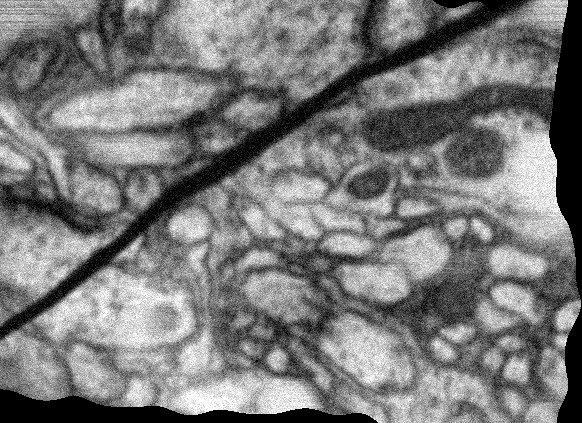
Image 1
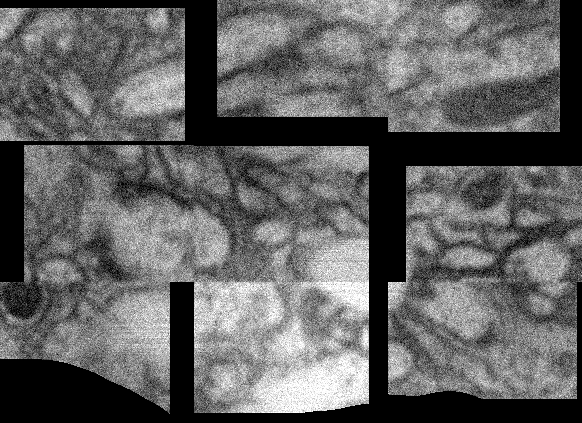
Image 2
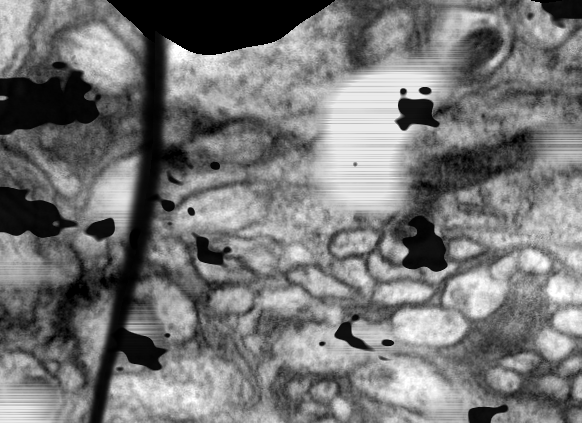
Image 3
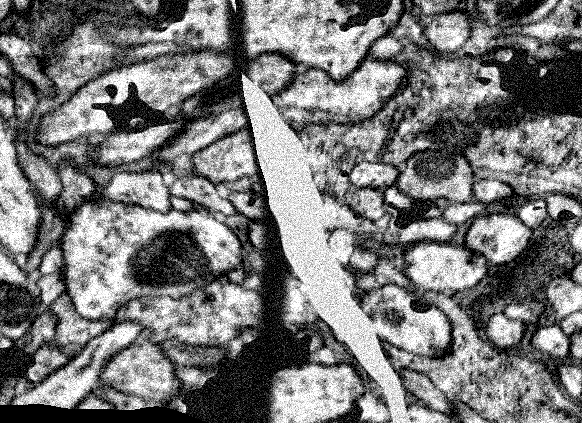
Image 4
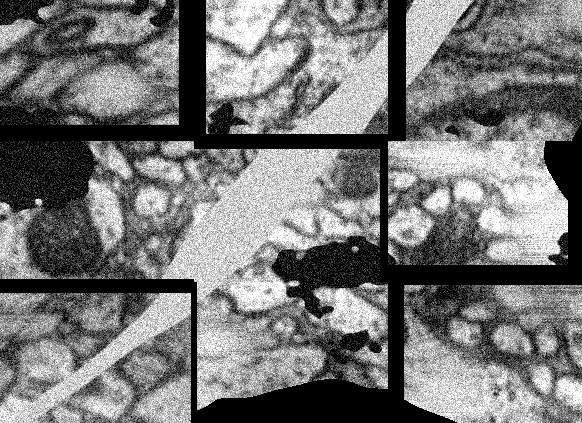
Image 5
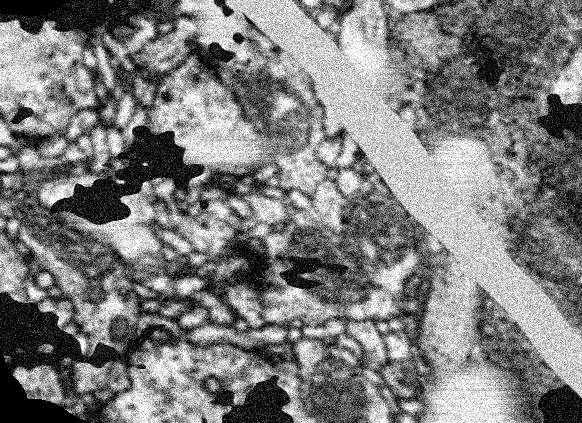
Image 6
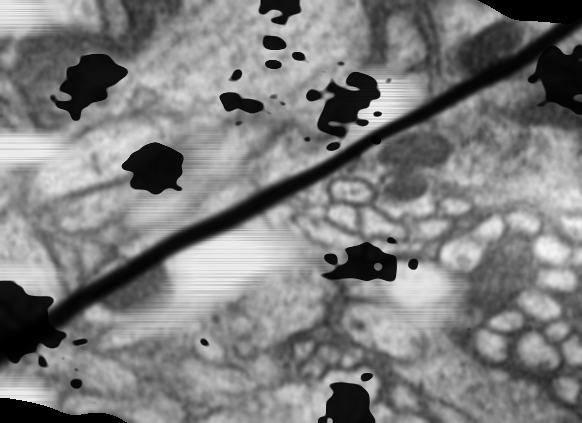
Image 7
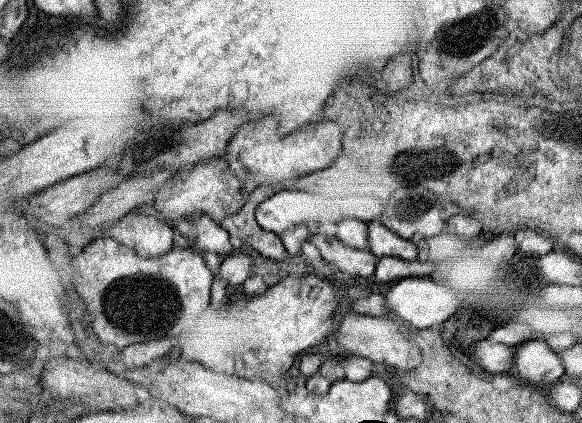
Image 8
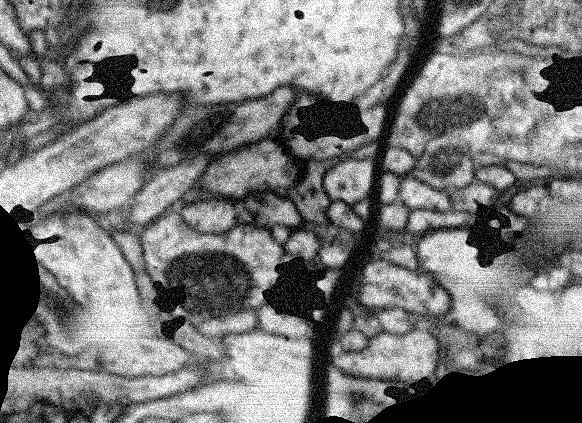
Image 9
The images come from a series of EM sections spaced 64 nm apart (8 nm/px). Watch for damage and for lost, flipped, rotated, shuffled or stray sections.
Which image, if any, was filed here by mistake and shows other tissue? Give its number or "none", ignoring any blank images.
6

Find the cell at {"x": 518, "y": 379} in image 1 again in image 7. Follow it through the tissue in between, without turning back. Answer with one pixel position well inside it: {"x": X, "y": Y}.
{"x": 575, "y": 354}

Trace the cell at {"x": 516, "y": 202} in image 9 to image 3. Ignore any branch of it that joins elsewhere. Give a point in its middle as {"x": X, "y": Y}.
{"x": 505, "y": 267}

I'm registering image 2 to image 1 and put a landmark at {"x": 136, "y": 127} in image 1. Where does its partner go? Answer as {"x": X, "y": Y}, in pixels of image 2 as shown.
{"x": 237, "y": 69}

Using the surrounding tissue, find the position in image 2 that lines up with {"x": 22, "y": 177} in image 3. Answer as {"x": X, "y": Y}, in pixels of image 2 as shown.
{"x": 34, "y": 83}

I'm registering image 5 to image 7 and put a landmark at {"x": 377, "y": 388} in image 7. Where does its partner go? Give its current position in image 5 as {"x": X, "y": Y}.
{"x": 326, "y": 362}

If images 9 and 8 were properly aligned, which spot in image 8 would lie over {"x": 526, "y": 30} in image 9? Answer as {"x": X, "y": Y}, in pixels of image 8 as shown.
{"x": 512, "y": 89}

